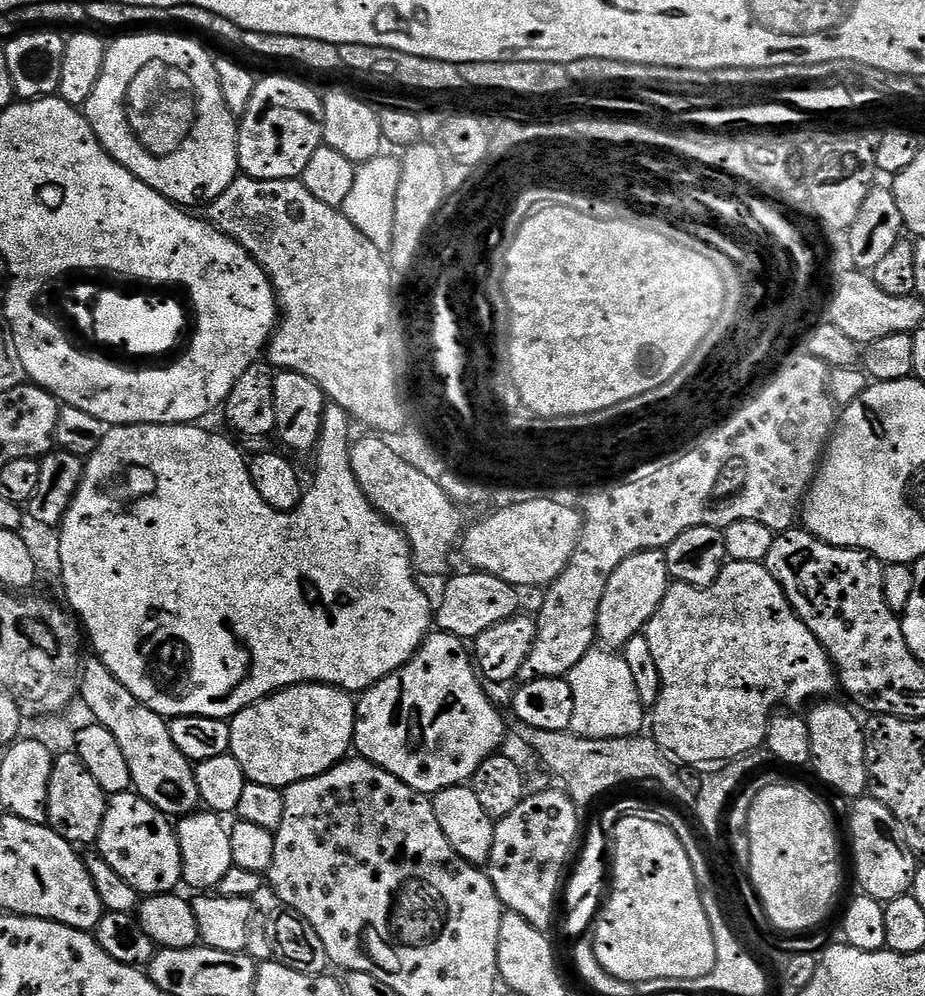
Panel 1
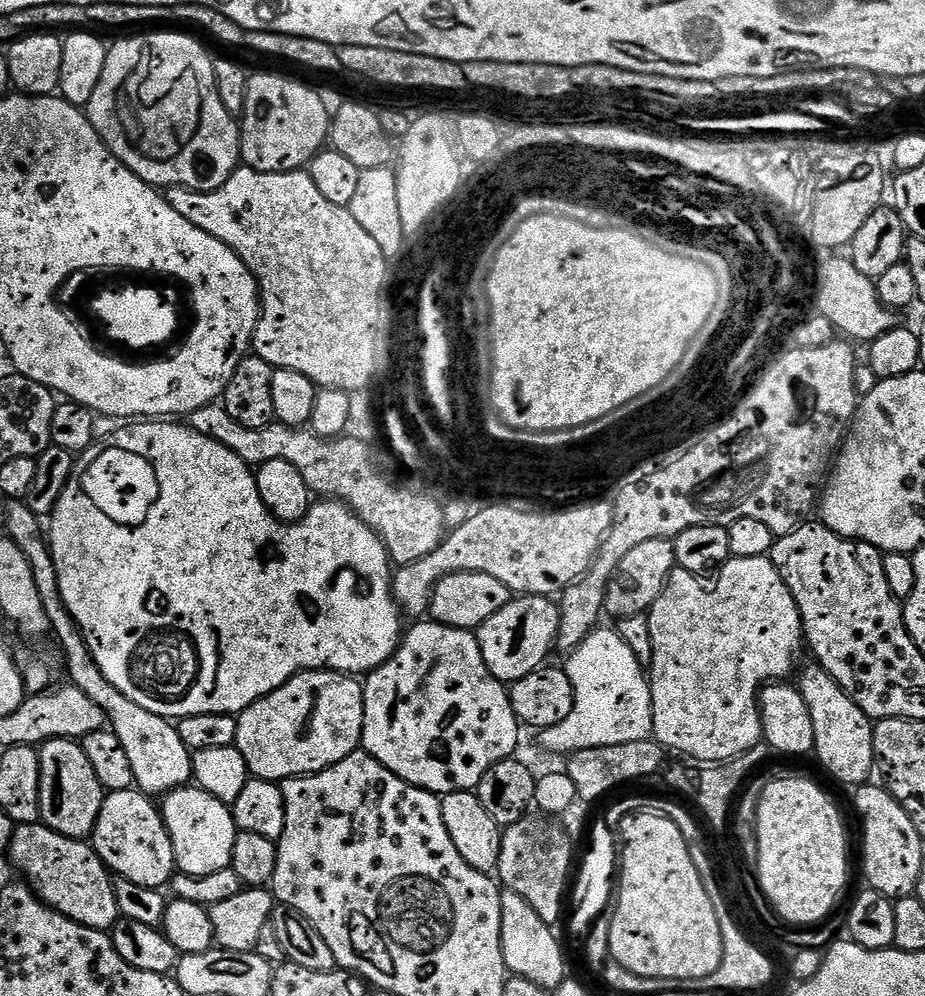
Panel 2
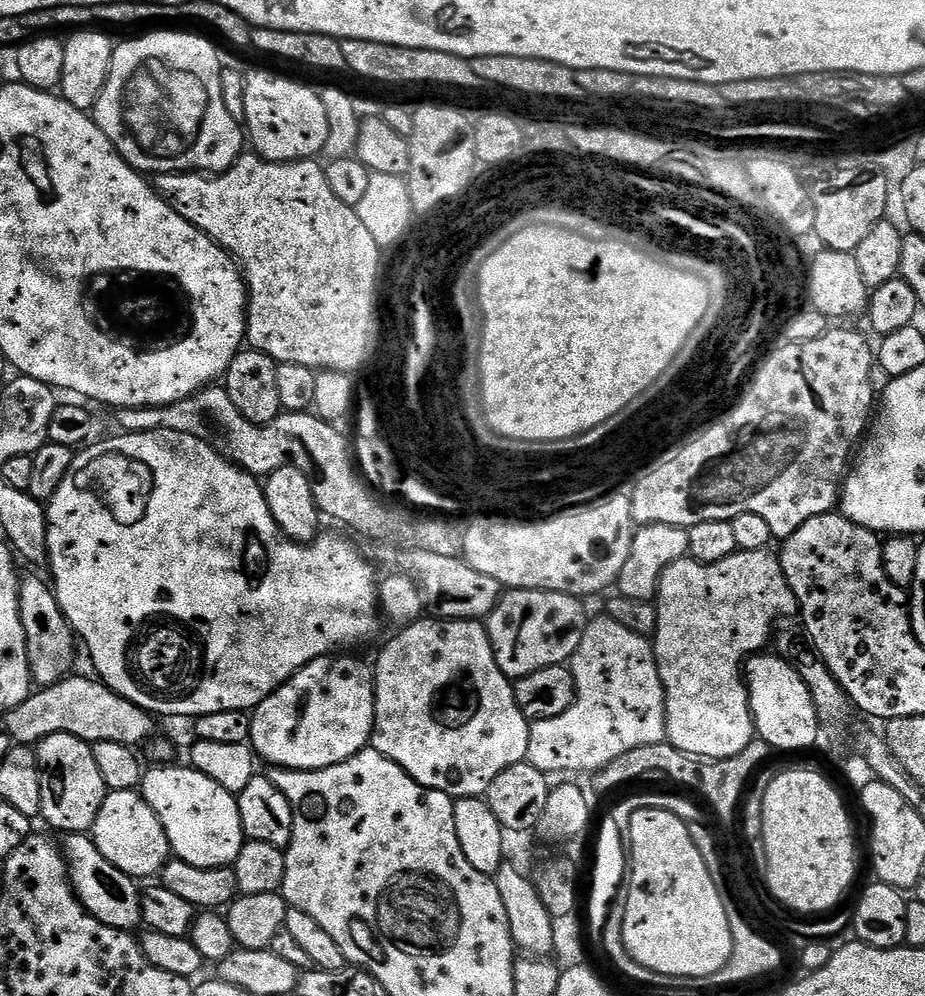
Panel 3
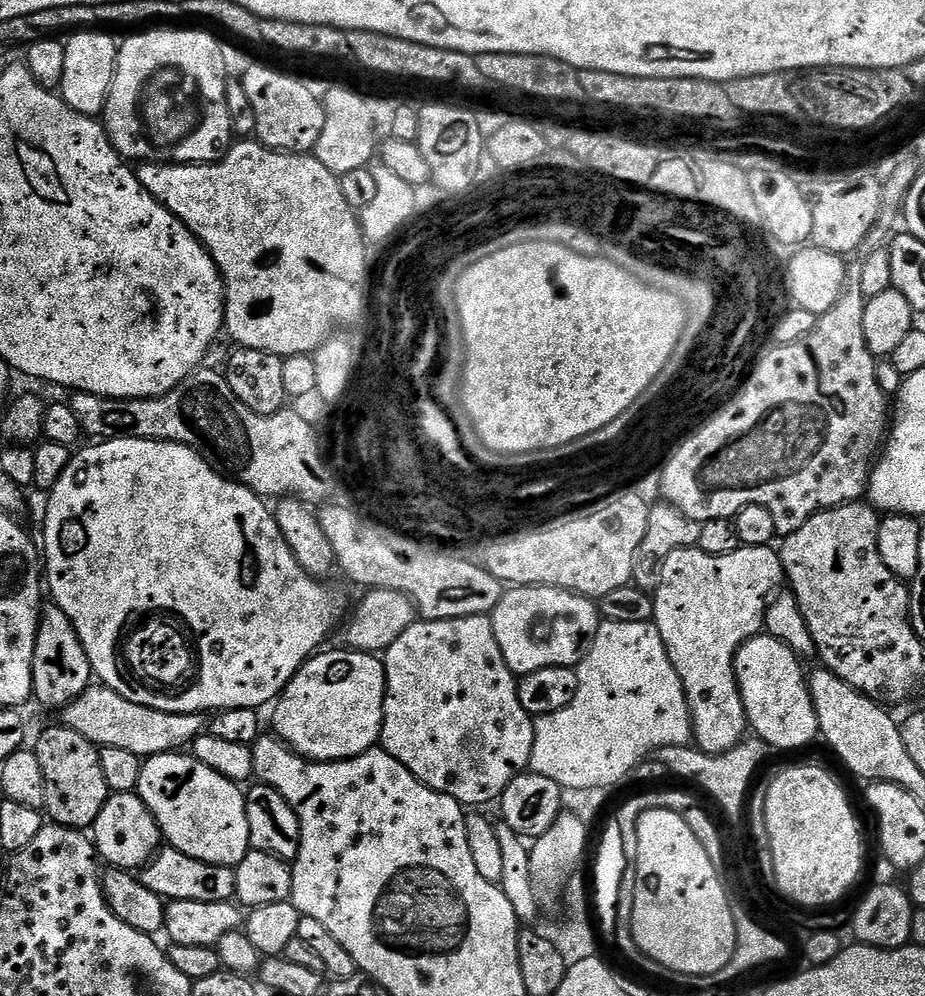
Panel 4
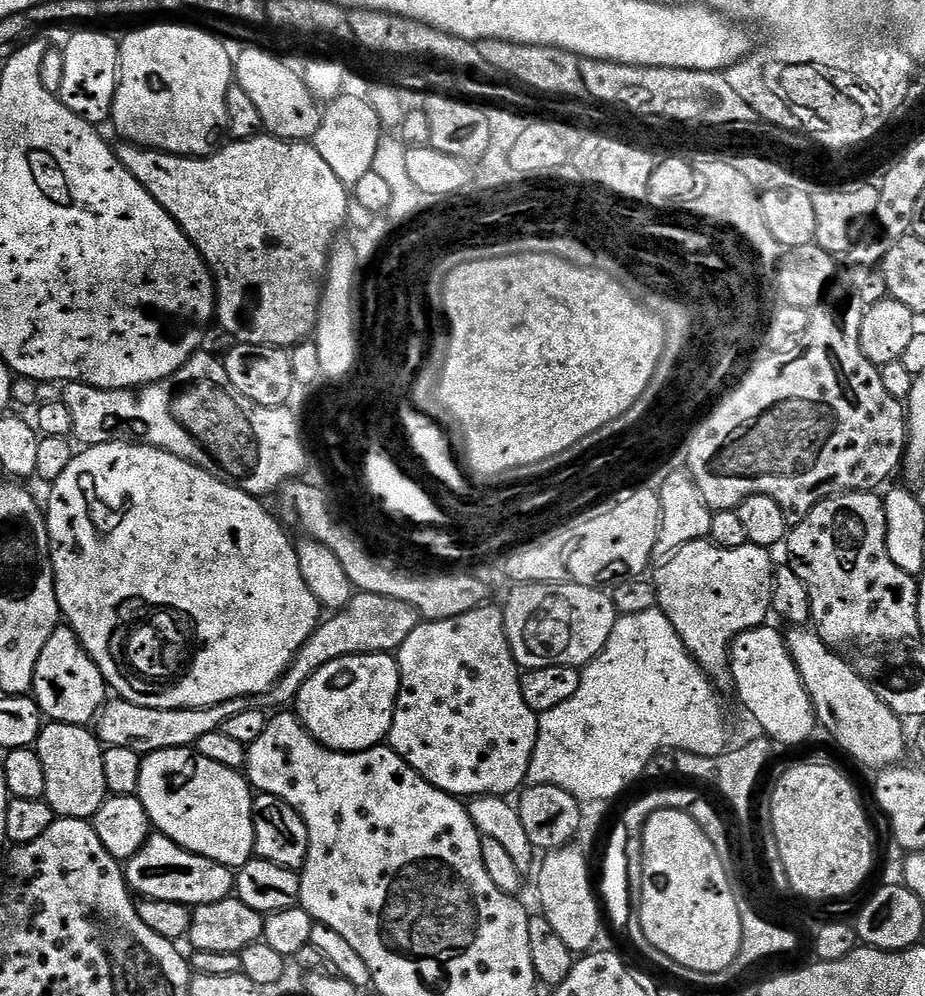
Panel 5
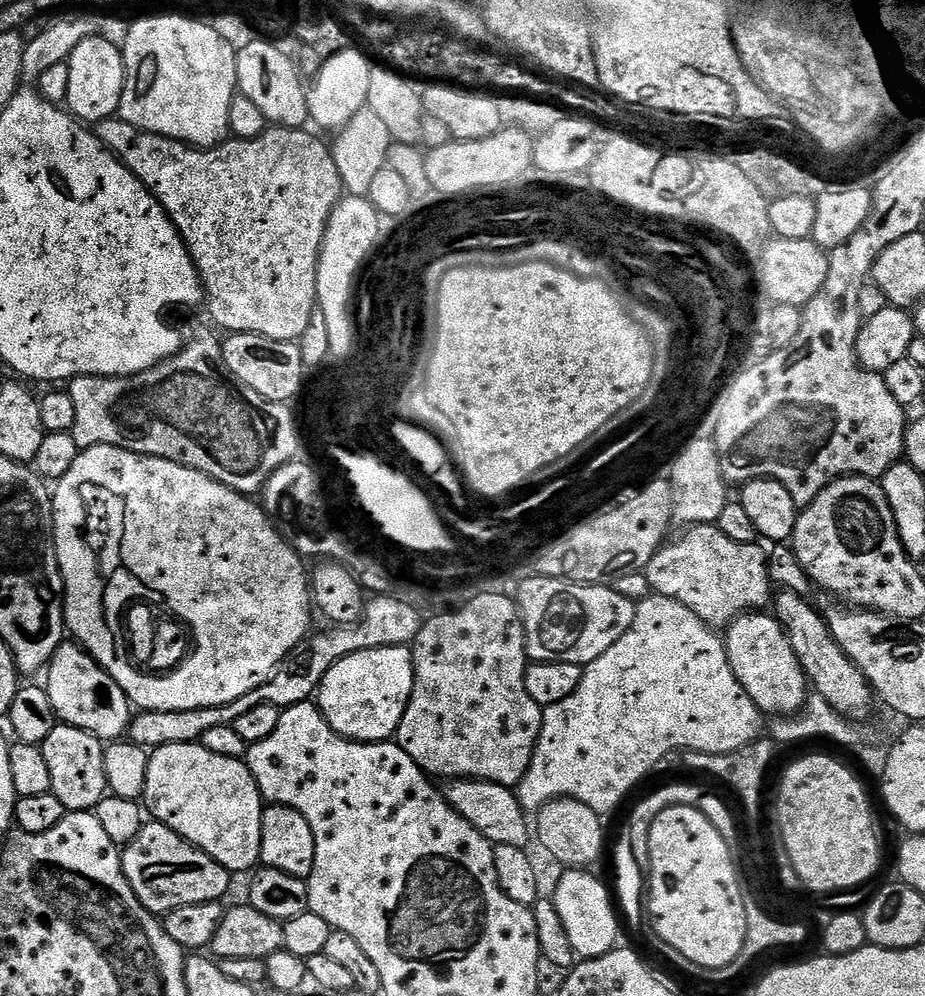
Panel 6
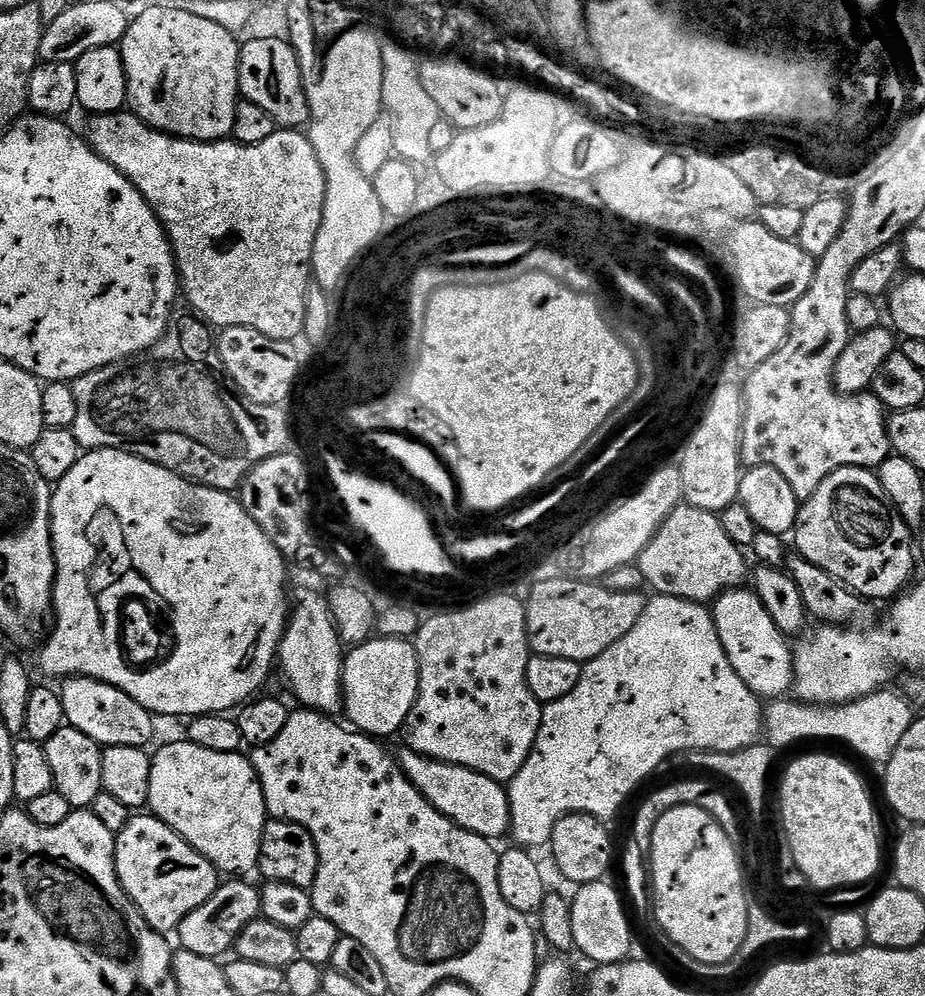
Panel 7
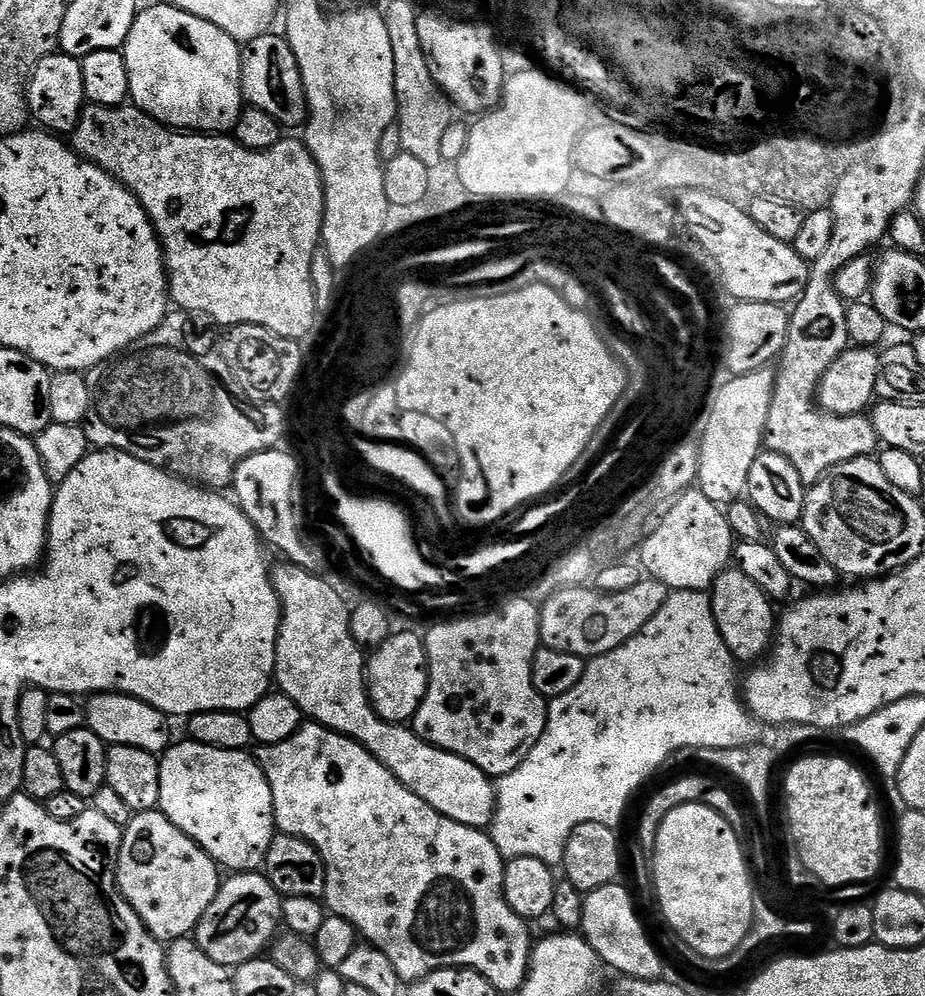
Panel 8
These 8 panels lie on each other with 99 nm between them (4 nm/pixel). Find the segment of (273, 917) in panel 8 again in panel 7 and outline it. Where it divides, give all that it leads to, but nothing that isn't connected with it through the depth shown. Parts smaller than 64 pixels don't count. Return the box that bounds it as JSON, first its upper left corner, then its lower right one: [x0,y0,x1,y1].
[178,878,261,958]

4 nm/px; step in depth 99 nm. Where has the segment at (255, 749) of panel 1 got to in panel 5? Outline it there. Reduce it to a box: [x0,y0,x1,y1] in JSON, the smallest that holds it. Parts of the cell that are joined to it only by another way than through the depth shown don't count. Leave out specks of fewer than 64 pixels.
[294,652,400,752]

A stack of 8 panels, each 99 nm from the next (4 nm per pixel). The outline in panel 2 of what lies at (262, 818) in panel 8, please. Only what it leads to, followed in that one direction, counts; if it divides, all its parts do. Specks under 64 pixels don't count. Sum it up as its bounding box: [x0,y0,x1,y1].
[162,786,238,876]

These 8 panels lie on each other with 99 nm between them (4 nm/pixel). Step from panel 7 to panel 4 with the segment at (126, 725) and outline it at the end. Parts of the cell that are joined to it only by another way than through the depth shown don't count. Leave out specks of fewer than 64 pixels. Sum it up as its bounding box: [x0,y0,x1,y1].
[32,602,94,710]

